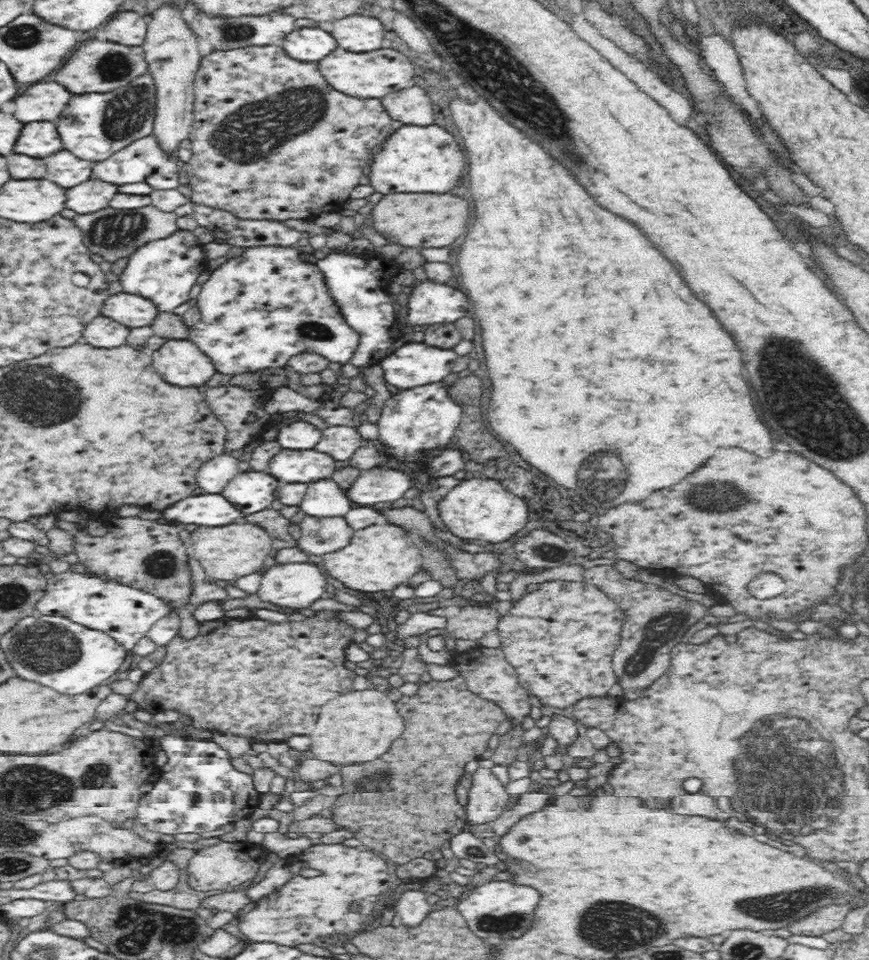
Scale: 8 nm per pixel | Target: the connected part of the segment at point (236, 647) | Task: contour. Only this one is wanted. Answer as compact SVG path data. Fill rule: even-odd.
M320 610L316 611L314 616L307 613L306 620L302 622L268 622L250 616L196 623L199 625L198 634L194 638L185 639L178 632L165 645L166 654L161 664L147 672L138 682L138 688L127 696L138 709L152 715L174 710L190 720L187 729L192 726L190 730L194 734L200 735L202 730L210 730L211 733L218 732L269 743L285 741L290 736L310 736L314 721L317 719L318 708L325 704L326 700L353 691L353 680L357 675L354 670L344 667L344 662L347 660L345 651L353 642L356 627L344 622L338 610ZM248 688L250 688L248 698L236 698L242 694L242 690Z

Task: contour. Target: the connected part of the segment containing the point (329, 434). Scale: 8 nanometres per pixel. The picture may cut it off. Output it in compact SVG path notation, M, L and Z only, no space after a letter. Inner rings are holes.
M332 426L321 432L321 440L316 444L316 450L334 456L341 464L348 462L364 443L355 426Z

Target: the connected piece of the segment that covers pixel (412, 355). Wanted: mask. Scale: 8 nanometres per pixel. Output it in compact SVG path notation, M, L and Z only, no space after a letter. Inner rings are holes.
M406 344L388 358L379 357L386 382L399 390L440 382L452 373L456 354L452 349L426 344Z

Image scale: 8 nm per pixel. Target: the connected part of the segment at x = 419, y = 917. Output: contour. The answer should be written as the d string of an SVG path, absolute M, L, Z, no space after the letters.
M416 885L400 892L396 915L402 919L402 924L413 927L424 922L431 912L431 905L428 904L426 895L423 887Z

